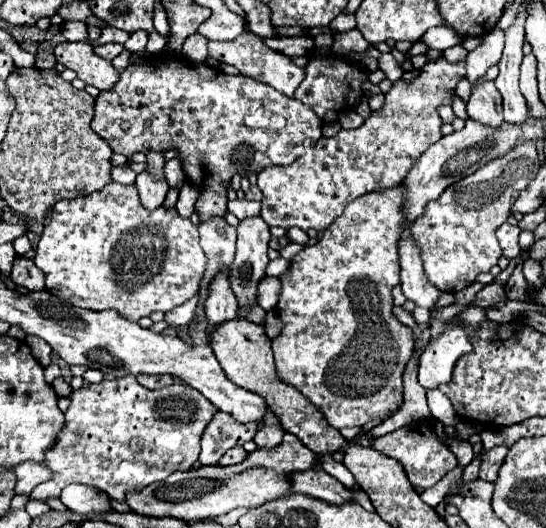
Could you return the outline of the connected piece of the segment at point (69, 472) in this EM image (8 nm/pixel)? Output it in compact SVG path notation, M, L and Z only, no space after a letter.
M126 375L120 379L106 379L98 385L88 385L70 395L70 407L66 411L66 427L58 435L58 443L48 451L44 463L52 471L52 479L40 483L30 493L32 499L46 501L60 497L60 491L70 483L82 483L108 493L116 501L124 501L128 491L142 491L150 483L164 481L174 471L188 471L198 461L200 437L206 423L216 413L216 407L208 399L188 385L170 385L158 391L148 391L136 377Z

